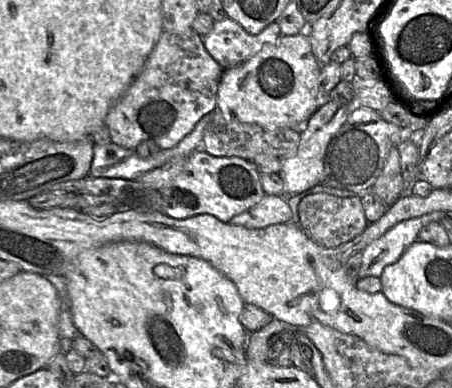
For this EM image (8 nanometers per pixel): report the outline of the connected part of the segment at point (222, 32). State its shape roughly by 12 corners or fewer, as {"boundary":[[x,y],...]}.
{"boundary":[[227,16],[203,42],[218,64],[246,62],[281,36],[278,22],[252,35]]}

